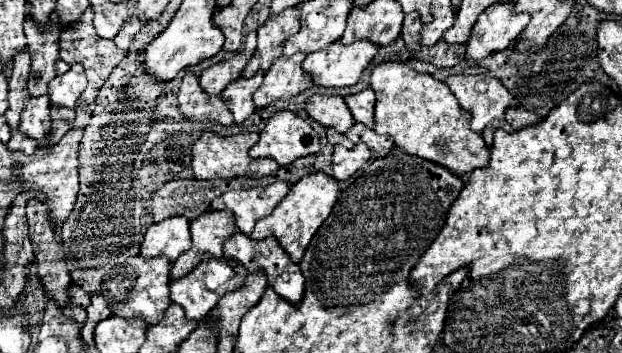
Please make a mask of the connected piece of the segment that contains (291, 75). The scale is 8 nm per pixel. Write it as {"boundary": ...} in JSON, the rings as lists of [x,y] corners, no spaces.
{"boundary":[[[306,55],[274,59],[272,67],[264,73],[264,83],[254,93],[254,105],[260,109],[276,99],[288,99],[312,87],[310,75],[302,69],[304,59]]]}

